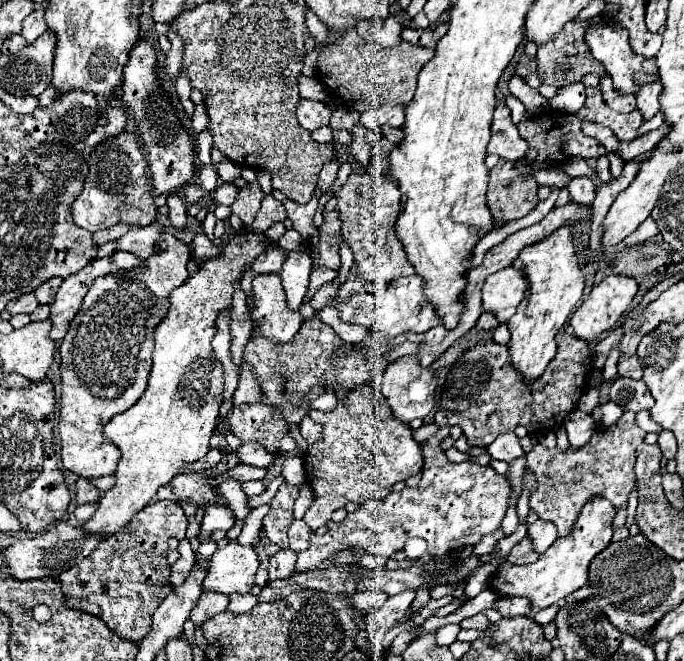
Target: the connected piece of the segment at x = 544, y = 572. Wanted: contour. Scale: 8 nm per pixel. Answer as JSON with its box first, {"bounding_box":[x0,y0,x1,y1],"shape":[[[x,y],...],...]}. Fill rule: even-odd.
{"bounding_box":[491,498,615,608],"shape":[[[593,498],[585,504],[581,510],[581,516],[575,524],[575,530],[565,536],[557,538],[547,552],[539,556],[537,562],[527,564],[527,566],[515,566],[515,564],[503,564],[497,568],[493,580],[491,580],[491,590],[497,596],[523,596],[531,602],[533,608],[547,608],[555,604],[561,598],[567,598],[571,592],[579,590],[581,586],[587,584],[589,576],[589,564],[597,552],[603,552],[613,536],[613,516],[615,516],[615,506],[609,504],[605,498]]]}

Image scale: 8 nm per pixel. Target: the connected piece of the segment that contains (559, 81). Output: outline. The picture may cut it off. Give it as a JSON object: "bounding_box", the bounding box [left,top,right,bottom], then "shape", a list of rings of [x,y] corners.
{"bounding_box":[537,22,605,88],"shape":[[[569,22],[565,24],[565,28],[561,30],[561,36],[557,36],[557,40],[553,40],[553,44],[543,44],[537,50],[537,68],[539,68],[539,78],[543,84],[553,84],[557,88],[565,86],[565,84],[573,84],[573,82],[581,82],[581,78],[585,74],[597,74],[603,76],[605,68],[601,62],[597,62],[587,48],[587,42],[583,38],[587,28],[587,22]]]}

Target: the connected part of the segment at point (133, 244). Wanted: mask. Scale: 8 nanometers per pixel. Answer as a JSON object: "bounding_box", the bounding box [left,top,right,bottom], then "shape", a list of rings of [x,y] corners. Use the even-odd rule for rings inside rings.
{"bounding_box":[117,222,165,258],"shape":[[[153,222],[149,226],[131,226],[131,230],[117,240],[117,250],[133,252],[139,258],[149,258],[157,252],[165,250],[165,242],[161,234],[165,232],[161,222]]]}

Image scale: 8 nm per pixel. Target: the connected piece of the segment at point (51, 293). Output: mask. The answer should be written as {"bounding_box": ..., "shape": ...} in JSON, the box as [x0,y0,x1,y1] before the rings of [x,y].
{"bounding_box":[35,278,61,304],"shape":[[[53,278],[53,280],[47,280],[45,284],[41,284],[37,290],[35,290],[35,296],[39,300],[39,304],[51,304],[55,300],[55,294],[57,294],[57,288],[61,286],[61,278]]]}

